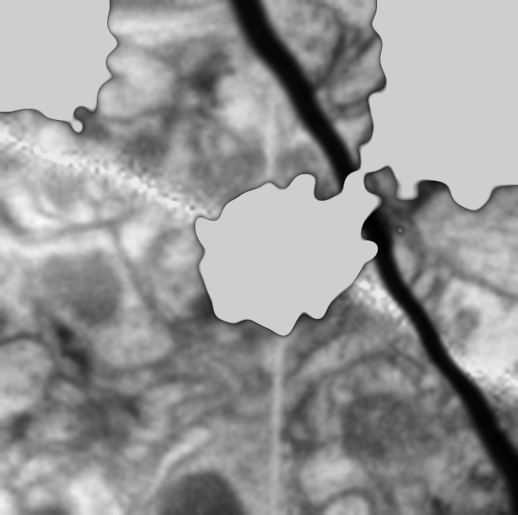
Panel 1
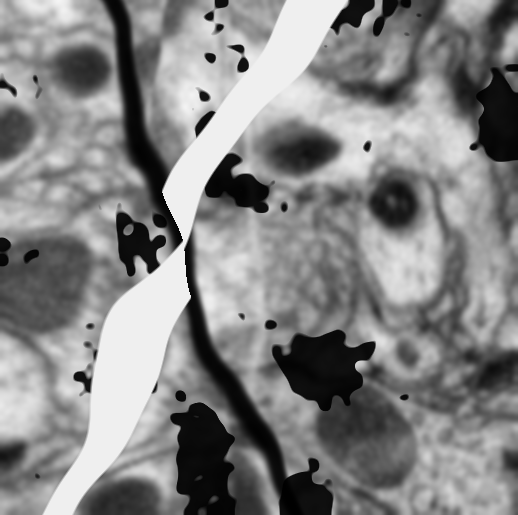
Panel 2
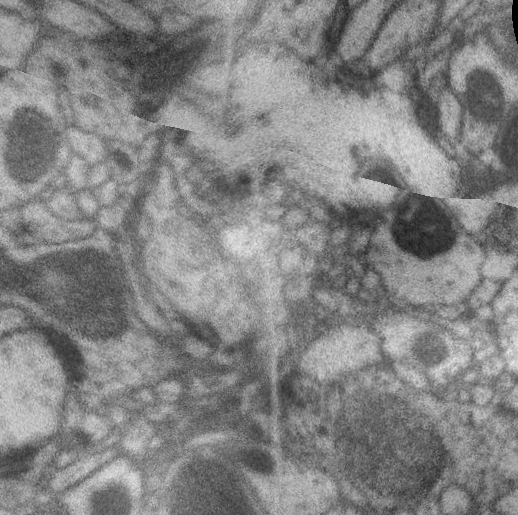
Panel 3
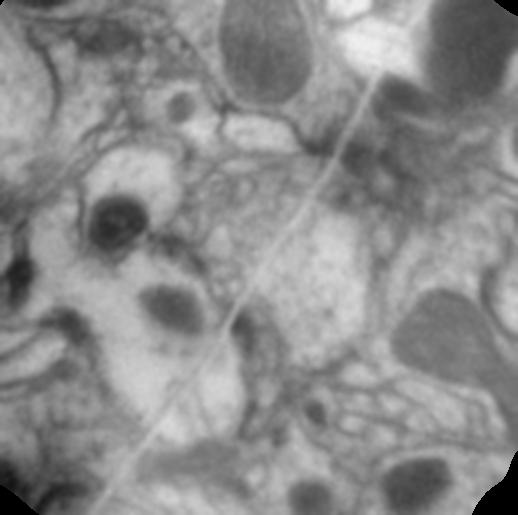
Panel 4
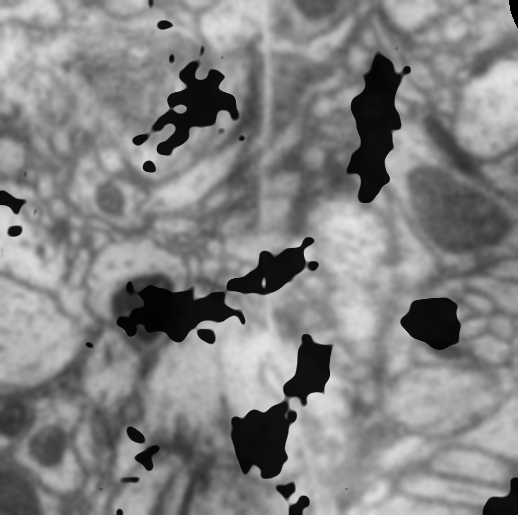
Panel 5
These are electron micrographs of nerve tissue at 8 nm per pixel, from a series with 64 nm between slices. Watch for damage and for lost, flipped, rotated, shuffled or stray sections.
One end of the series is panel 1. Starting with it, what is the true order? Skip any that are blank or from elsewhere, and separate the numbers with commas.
1, 5, 3, 4, 2

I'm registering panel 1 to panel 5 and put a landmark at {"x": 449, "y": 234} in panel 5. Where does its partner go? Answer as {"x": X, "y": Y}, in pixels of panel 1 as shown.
{"x": 96, "y": 266}

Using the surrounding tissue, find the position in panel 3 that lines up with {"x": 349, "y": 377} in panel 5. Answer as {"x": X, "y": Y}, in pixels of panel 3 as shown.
{"x": 183, "y": 143}

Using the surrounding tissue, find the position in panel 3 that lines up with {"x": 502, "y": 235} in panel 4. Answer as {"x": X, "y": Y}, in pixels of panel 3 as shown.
{"x": 93, "y": 415}

